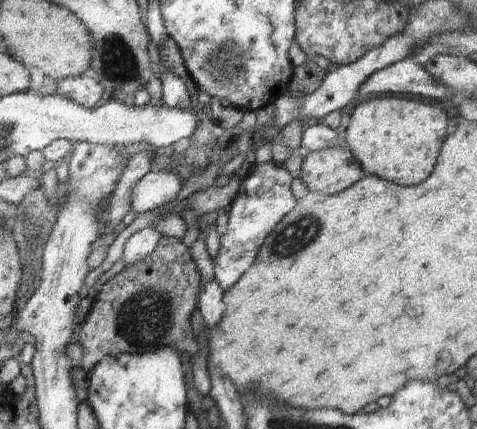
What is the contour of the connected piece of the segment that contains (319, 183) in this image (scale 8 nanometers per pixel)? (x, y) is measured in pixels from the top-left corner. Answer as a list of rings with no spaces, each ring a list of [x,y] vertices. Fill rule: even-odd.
[[[348,148],[308,152],[301,165],[301,179],[310,191],[334,195],[351,188],[367,173]]]

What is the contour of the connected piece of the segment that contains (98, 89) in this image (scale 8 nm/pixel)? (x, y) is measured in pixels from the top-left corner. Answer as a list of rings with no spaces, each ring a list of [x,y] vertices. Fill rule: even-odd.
[[[82,74],[56,82],[56,93],[77,103],[81,108],[94,109],[105,91],[96,80]]]

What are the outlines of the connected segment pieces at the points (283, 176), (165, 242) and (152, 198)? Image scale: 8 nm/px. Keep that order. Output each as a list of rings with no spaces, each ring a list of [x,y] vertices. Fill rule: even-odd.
[[[271,160],[266,163],[254,163],[249,171],[249,174],[242,180],[240,190],[232,203],[227,208],[228,223],[224,232],[224,236],[220,238],[220,250],[214,256],[214,274],[215,280],[222,288],[223,292],[227,292],[240,278],[250,269],[250,266],[256,259],[260,246],[272,232],[272,228],[280,223],[294,208],[296,207],[297,200],[292,193],[292,176],[286,171],[286,168],[280,163]]]
[[[164,235],[152,254],[126,265],[97,292],[78,331],[77,343],[84,355],[80,367],[89,374],[106,356],[145,354],[165,347],[196,358],[199,345],[192,334],[191,315],[200,288],[201,274],[189,248]]]
[[[174,169],[146,174],[134,186],[131,195],[131,210],[137,215],[156,210],[178,198],[186,180]]]

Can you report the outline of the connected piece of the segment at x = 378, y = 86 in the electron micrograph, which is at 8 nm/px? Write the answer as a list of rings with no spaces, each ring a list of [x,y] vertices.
[[[411,58],[405,59],[379,72],[373,73],[360,86],[356,98],[368,99],[374,94],[412,94],[422,98],[432,98],[434,102],[452,100],[452,96],[432,76],[429,76],[423,66],[415,64]]]

